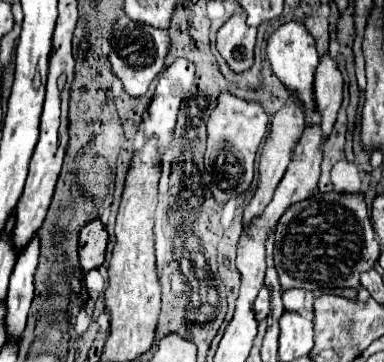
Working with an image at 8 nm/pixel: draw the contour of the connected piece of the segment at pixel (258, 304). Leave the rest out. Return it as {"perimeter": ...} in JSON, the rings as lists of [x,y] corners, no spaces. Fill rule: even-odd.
{"perimeter":[[[263,286],[257,300],[255,300],[255,316],[257,320],[265,318],[269,314],[269,308],[271,308],[271,296],[269,296],[269,288]]]}

